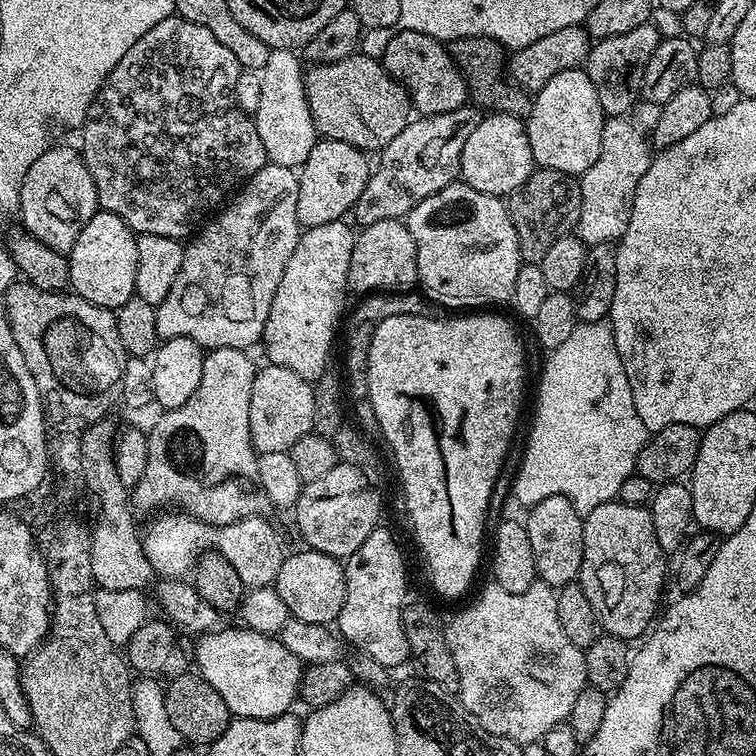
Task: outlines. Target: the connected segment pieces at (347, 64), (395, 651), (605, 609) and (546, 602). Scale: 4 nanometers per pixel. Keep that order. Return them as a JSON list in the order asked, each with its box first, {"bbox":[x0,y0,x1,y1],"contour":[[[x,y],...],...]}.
[{"bbox":[304,52,412,152],"contour":[[[356,52],[338,62],[311,65],[304,74],[307,104],[317,133],[329,140],[346,142],[364,152],[381,152],[411,121],[412,107],[408,92],[384,71],[383,63]]]},{"bbox":[338,526,410,670],"contour":[[[377,526],[370,534],[370,538],[366,538],[366,542],[362,542],[362,546],[358,546],[358,550],[354,550],[354,554],[347,557],[344,564],[344,581],[346,582],[346,598],[340,607],[338,617],[339,635],[347,643],[349,640],[353,644],[351,646],[353,649],[360,649],[370,654],[371,658],[376,659],[386,669],[395,670],[399,664],[407,665],[410,657],[406,634],[402,630],[402,610],[406,603],[404,595],[408,592],[408,568],[404,565],[404,556],[400,553],[395,538],[384,529],[384,526]]]},{"bbox":[578,499,670,642],"contour":[[[614,499],[584,516],[584,553],[578,583],[607,635],[636,642],[653,627],[660,587],[664,575],[670,572],[664,560],[666,554],[654,538],[652,513],[647,507],[621,504]]]},{"bbox":[446,582,588,746],"contour":[[[494,582],[480,592],[473,604],[468,604],[446,624],[450,654],[458,666],[460,690],[458,698],[490,730],[502,738],[510,738],[521,746],[543,741],[546,730],[567,721],[574,698],[588,684],[584,649],[574,646],[558,622],[556,592],[547,584],[534,583],[522,594],[510,594]]]}]

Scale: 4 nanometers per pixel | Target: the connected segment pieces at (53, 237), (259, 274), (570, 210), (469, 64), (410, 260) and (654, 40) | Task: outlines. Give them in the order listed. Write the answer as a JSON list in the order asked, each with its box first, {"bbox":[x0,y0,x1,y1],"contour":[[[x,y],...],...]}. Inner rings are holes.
[{"bbox":[18,148,98,253],"contour":[[[72,148],[45,150],[30,166],[30,174],[22,182],[18,216],[24,219],[23,231],[29,232],[55,252],[69,253],[86,222],[98,211],[94,178],[86,166],[83,155]]]},{"bbox":[155,163,302,350],"contour":[[[265,163],[235,193],[234,199],[223,211],[213,215],[187,241],[182,266],[178,270],[178,278],[174,278],[174,286],[170,286],[170,294],[166,294],[162,303],[155,305],[157,334],[161,341],[190,338],[205,350],[248,350],[251,344],[261,343],[278,282],[282,282],[286,262],[290,262],[290,254],[294,254],[294,246],[298,246],[300,241],[302,225],[298,218],[299,181],[299,175],[291,167]]]},{"bbox":[506,167,582,265],"contour":[[[537,167],[528,175],[524,185],[507,197],[506,203],[518,234],[521,261],[539,265],[542,258],[546,258],[546,250],[550,250],[558,238],[575,233],[582,210],[580,181],[571,172]]]},{"bbox":[446,36,533,118],"contour":[[[467,36],[447,41],[446,47],[450,58],[464,76],[473,105],[481,109],[488,108],[484,110],[492,114],[501,112],[507,116],[521,118],[531,114],[533,97],[506,79],[506,49],[503,44],[493,40],[491,36]]]},{"bbox":[348,220,417,294],"contour":[[[381,220],[365,227],[356,237],[356,245],[350,254],[348,286],[354,293],[367,294],[381,290],[408,290],[417,283],[416,243],[407,223]]]},{"bbox":[586,22,662,117],"contour":[[[651,22],[642,26],[634,26],[627,34],[614,34],[614,38],[606,38],[593,43],[588,51],[586,71],[590,82],[594,82],[594,91],[598,93],[598,102],[602,102],[605,117],[628,116],[636,100],[641,99],[640,87],[642,74],[646,74],[646,62],[650,62],[650,54],[660,44],[662,37]]]}]

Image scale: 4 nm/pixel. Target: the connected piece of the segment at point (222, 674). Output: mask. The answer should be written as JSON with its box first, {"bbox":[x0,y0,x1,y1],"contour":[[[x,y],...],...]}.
{"bbox":[196,626,302,720],"contour":[[[243,626],[237,628],[225,627],[218,632],[205,632],[196,643],[196,664],[199,675],[204,677],[218,694],[222,694],[222,702],[226,702],[229,713],[233,717],[245,720],[273,720],[276,716],[283,716],[295,700],[298,700],[300,677],[302,675],[302,661],[276,636],[263,636],[252,632]]]}

